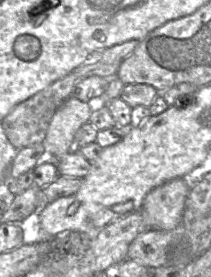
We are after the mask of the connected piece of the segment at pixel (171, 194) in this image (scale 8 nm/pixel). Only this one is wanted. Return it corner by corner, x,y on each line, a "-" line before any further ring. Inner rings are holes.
184,177
170,180
147,193
141,212
150,229
169,231
180,226
190,184

